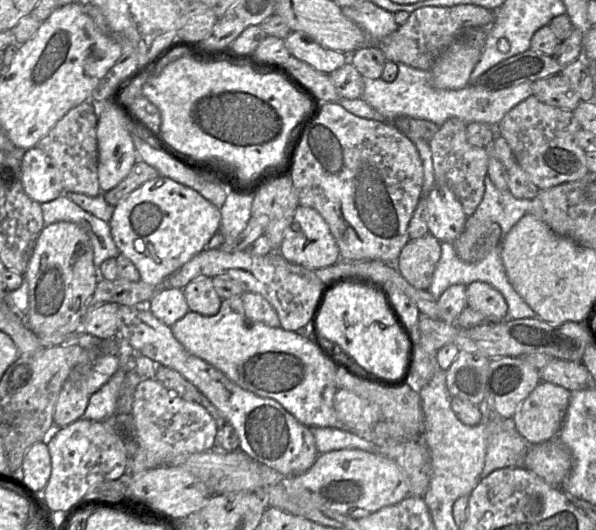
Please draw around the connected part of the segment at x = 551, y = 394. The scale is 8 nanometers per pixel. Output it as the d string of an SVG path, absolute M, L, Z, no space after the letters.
M541 381L513 416L516 429L531 445L556 437L561 430L571 392Z

